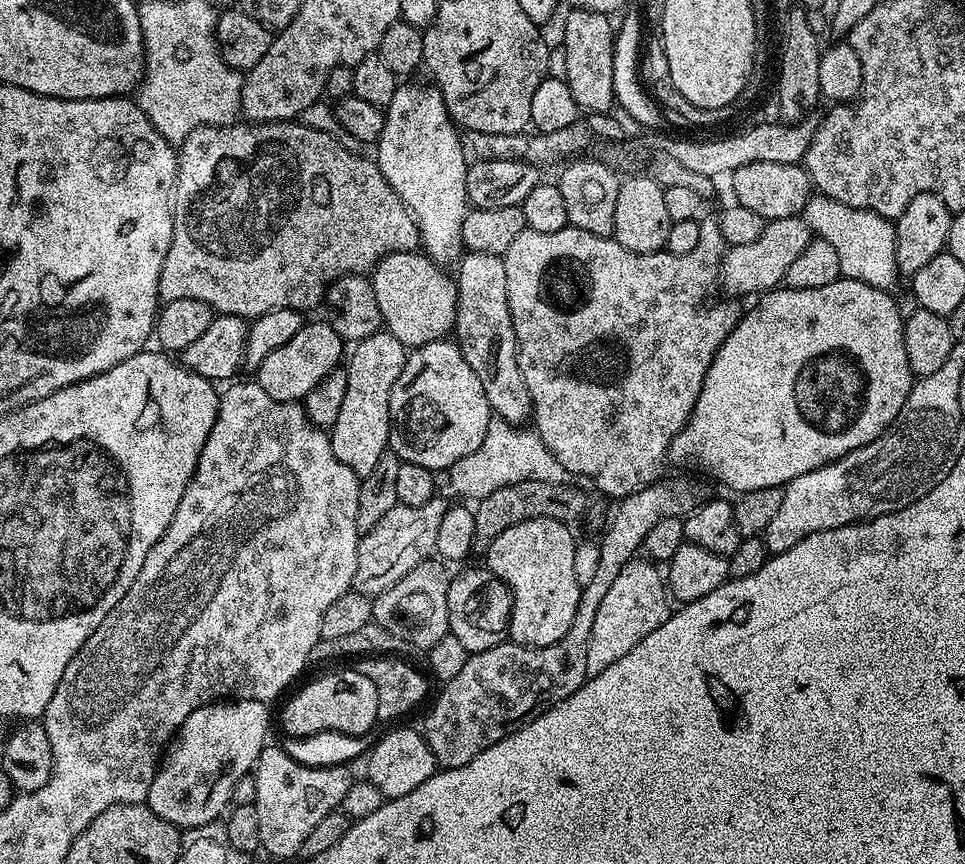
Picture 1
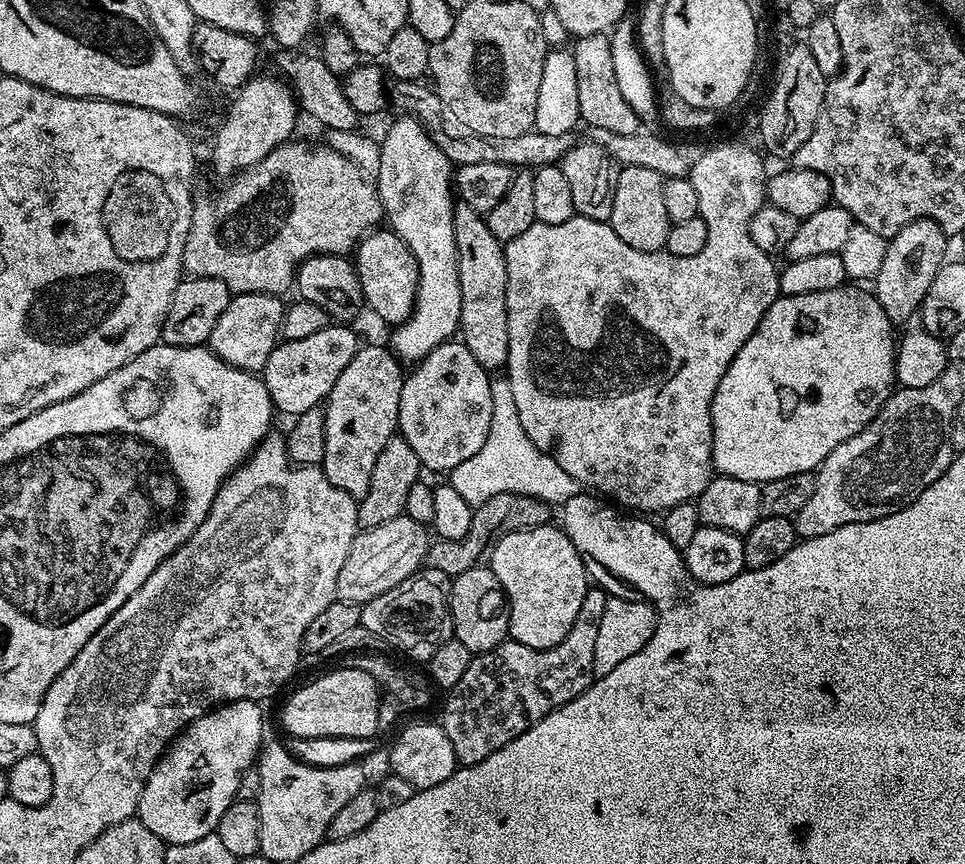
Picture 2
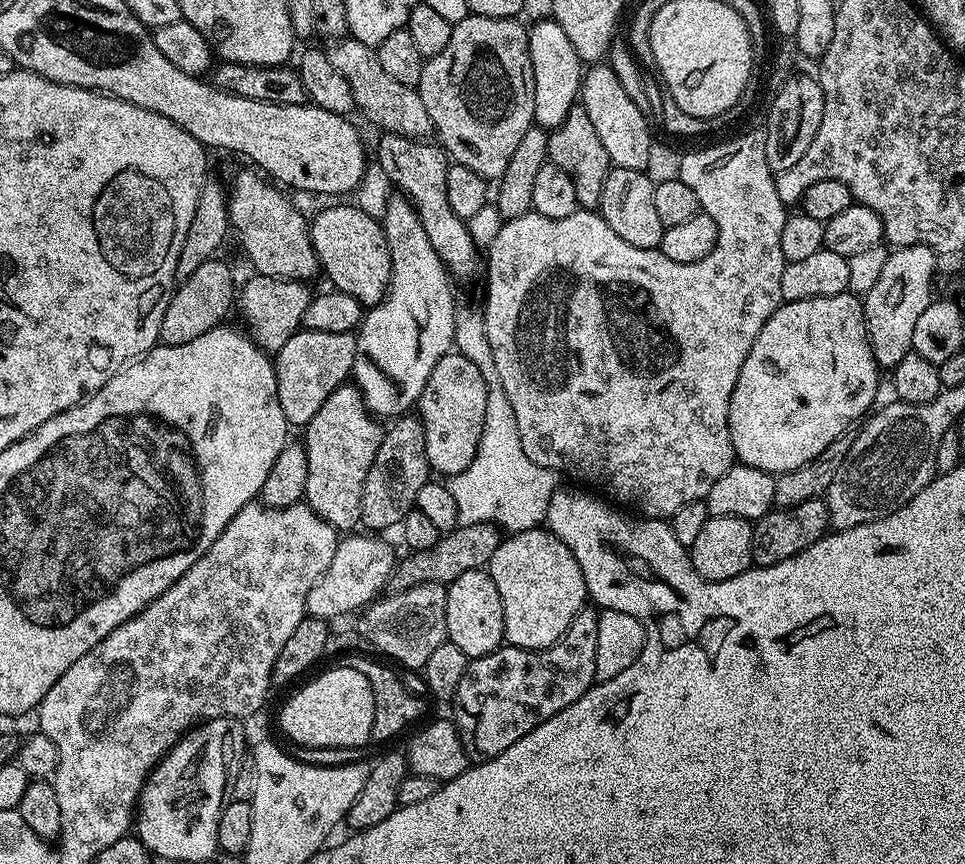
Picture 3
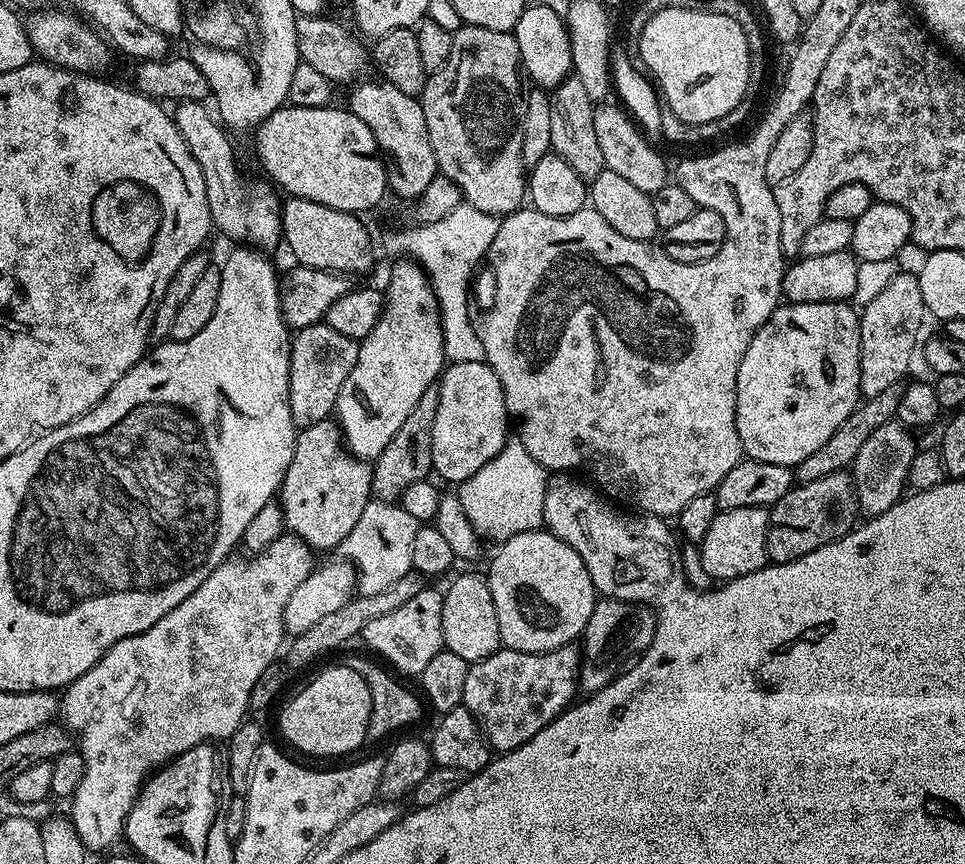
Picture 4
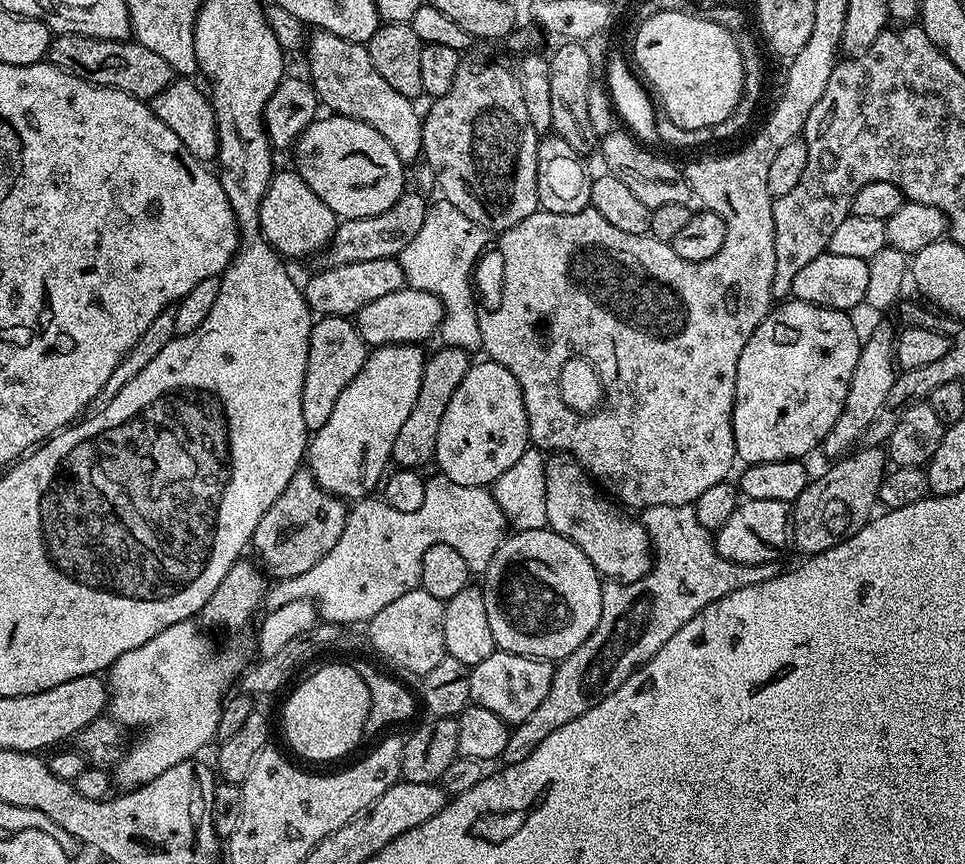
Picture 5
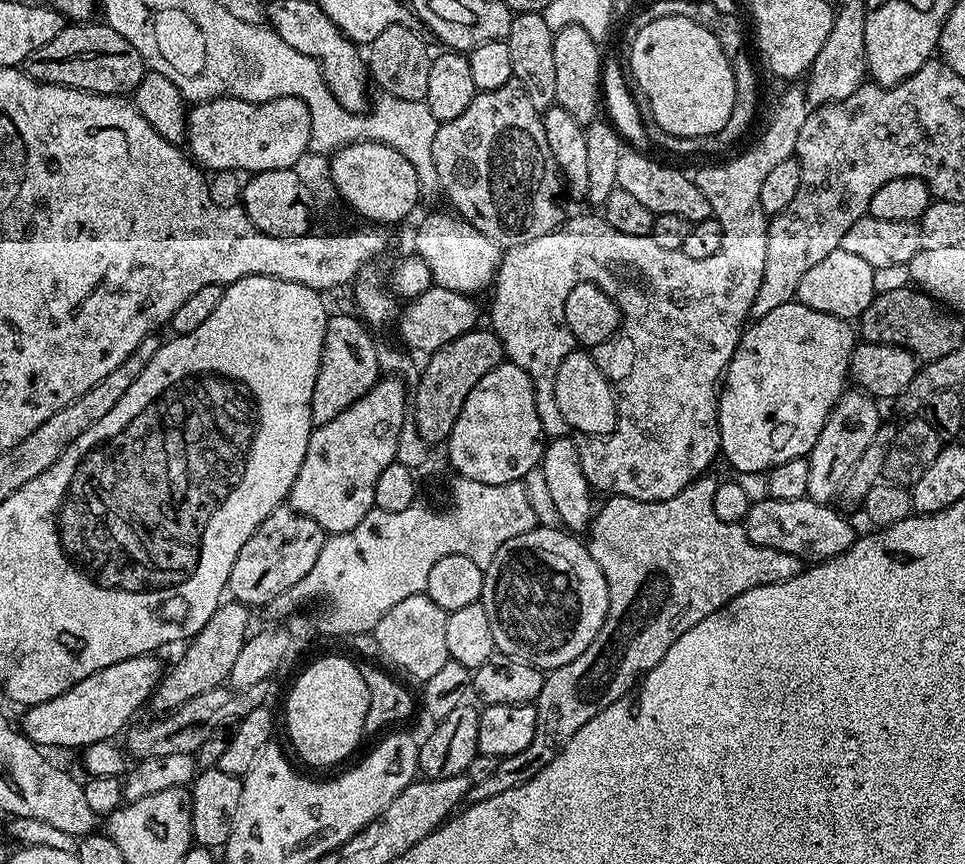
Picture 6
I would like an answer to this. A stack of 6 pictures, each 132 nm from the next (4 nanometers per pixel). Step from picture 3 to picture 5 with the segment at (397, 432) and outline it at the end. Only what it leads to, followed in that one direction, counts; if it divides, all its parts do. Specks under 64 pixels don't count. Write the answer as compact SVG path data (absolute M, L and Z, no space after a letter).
M440 346L436 353L429 355L424 361L422 370L422 386L418 386L418 398L414 398L414 406L406 418L406 423L398 429L398 438L394 438L391 463L396 468L423 469L423 464L433 463L438 446L438 426L442 426L442 414L446 414L446 405L458 390L458 382L466 378L466 370L470 366L469 353L460 348Z

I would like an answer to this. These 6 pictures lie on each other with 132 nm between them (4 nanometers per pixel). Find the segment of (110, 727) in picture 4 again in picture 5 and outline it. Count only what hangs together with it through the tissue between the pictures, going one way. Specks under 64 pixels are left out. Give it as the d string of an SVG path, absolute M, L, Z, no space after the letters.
M195 619L183 620L174 626L166 626L166 630L162 630L162 634L154 634L150 642L142 642L142 646L126 650L126 654L107 669L107 711L111 719L125 729L137 728L140 731L132 749L129 752L127 749L114 765L114 780L121 789L139 788L141 784L158 778L162 770L170 770L170 766L178 766L178 762L199 757L199 752L216 740L220 712L224 709L226 697L233 691L232 684L234 688L243 673L246 661L236 652L216 652L207 634Z

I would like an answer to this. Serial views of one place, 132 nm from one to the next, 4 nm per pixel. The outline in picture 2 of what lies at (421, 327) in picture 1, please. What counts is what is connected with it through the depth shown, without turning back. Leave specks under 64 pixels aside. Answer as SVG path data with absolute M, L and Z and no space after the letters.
M373 230L356 245L354 263L358 282L362 284L362 294L367 311L372 311L388 326L403 324L412 316L412 307L416 305L417 262L414 254L391 230Z

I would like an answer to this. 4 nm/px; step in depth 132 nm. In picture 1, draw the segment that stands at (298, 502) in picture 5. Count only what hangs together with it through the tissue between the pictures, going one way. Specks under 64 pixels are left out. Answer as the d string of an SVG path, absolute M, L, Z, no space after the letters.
M381 330L370 334L370 338L359 341L356 348L346 360L346 399L342 401L342 410L330 429L332 449L344 466L350 466L354 474L364 477L378 466L378 458L389 451L388 435L390 434L390 394L398 374L402 374L408 360L406 346L394 338L394 334Z

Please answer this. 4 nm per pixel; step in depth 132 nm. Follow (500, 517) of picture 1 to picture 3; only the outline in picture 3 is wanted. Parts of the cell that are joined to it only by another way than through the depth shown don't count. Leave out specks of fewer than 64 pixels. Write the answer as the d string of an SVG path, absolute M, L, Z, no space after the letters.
M460 524L453 532L441 535L440 541L430 550L409 551L408 557L405 560L403 557L392 571L387 587L392 592L401 592L426 582L450 585L454 578L466 574L466 570L487 569L488 557L494 554L501 539L501 529L494 524Z

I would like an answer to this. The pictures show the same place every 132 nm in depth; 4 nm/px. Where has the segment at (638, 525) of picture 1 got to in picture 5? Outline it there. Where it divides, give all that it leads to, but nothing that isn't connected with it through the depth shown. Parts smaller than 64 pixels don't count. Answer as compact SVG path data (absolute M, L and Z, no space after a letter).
M499 650L492 652L490 658L471 665L470 678L471 703L477 708L491 710L510 726L526 722L538 705L550 694L550 682L554 668L547 660L536 660L533 656L519 656Z

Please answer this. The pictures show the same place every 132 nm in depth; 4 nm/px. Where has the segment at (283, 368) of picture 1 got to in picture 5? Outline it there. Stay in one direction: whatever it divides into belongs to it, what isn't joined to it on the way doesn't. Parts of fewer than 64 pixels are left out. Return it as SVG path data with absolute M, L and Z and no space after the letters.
M322 316L313 323L310 330L310 346L306 354L306 378L302 382L302 422L306 422L309 433L322 430L326 426L326 418L334 411L334 402L338 402L342 390L354 382L358 370L368 360L369 345L364 343L358 334L355 323L347 316Z

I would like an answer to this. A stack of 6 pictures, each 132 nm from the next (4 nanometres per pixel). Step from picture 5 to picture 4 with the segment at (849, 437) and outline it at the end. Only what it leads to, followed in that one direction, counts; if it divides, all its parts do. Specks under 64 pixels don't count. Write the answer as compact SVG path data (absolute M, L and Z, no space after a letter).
M897 271L895 278L876 297L874 302L863 305L860 317L860 391L865 397L882 394L889 386L900 384L912 364L912 351L917 351L916 339L926 319L919 278L911 272Z

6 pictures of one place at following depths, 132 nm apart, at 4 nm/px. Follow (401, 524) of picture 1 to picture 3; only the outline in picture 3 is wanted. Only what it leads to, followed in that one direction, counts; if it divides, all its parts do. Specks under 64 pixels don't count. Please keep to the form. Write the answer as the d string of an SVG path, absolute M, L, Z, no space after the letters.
M348 534L345 538L337 539L336 549L334 550L334 558L330 558L330 566L326 566L326 570L322 574L322 578L318 578L318 582L314 582L314 586L310 586L310 594L306 598L306 606L308 607L307 615L316 616L320 620L329 622L335 621L335 616L344 616L347 612L353 614L359 613L368 607L373 600L377 599L385 591L392 571L398 563L398 555L384 540L379 540L379 535L364 534L368 536L352 536L356 534Z

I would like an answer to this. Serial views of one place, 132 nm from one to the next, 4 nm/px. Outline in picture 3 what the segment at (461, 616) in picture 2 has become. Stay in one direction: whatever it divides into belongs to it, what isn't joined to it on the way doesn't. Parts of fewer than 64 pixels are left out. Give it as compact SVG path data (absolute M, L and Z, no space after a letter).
M485 569L466 570L466 574L454 578L454 582L447 585L447 590L447 643L458 646L458 650L462 650L462 654L466 654L469 658L490 654L505 643L502 598L498 594L498 586L494 586Z

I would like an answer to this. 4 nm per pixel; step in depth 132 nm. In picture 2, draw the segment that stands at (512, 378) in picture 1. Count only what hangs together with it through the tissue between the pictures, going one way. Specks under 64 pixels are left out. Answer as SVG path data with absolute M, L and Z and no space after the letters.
M457 203L454 207L454 238L458 254L458 282L462 286L462 314L458 329L459 339L468 347L470 354L478 358L483 368L503 369L508 363L508 327L506 326L506 262L504 244L490 234L487 219L470 206Z

